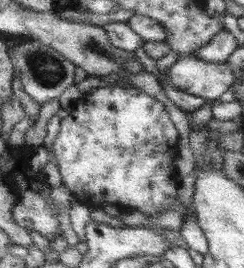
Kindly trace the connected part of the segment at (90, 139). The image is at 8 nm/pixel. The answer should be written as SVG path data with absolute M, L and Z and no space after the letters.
M106 86L104 88L98 88L98 90L92 92L92 94L84 95L80 100L75 102L71 113L62 118L59 133L52 143L52 151L57 158L62 182L75 194L76 200L85 205L99 207L101 209L104 204L109 203L122 209L139 209L147 216L155 216L155 214L159 214L159 212L162 212L165 208L169 208L169 206L174 204L175 200L177 200L177 196L179 196L178 188L180 188L181 177L178 175L178 172L176 172L176 167L174 167L174 158L178 156L178 142L180 142L178 136L180 136L180 134L178 134L176 126L172 124L170 114L166 112L166 106L164 106L160 100L156 100L154 96L148 96L148 94L144 94L144 92L136 88Z

